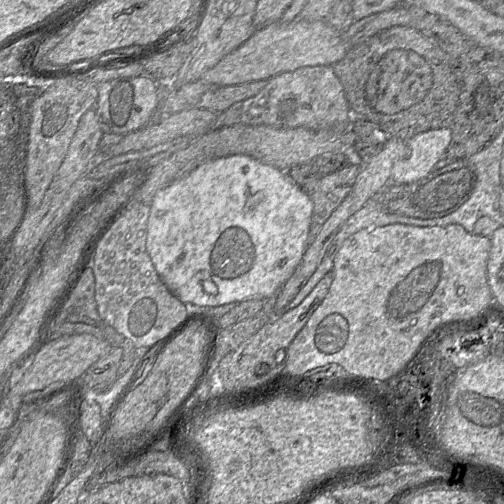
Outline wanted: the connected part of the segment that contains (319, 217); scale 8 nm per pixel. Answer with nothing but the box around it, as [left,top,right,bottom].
[308,164,360,244]

